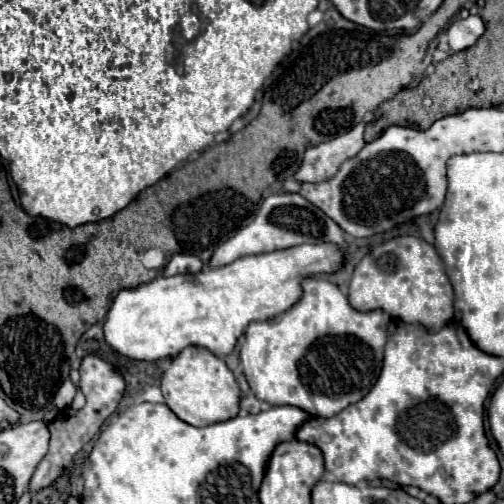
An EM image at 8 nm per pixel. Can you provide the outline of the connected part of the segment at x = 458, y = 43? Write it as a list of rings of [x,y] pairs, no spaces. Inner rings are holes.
[[[470,15],[466,19],[456,19],[446,31],[448,45],[454,53],[472,47],[482,33],[484,33],[484,23],[482,23],[480,15]]]

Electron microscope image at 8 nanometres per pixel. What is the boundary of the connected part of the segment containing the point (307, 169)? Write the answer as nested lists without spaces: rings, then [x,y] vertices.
[[[360,123],[346,135],[340,135],[332,141],[324,141],[316,147],[308,147],[294,179],[300,183],[328,181],[330,177],[334,177],[334,173],[338,173],[340,165],[346,159],[356,157],[364,145],[364,123]]]

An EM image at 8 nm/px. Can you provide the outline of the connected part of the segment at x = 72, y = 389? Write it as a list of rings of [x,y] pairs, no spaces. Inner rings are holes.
[[[66,379],[66,381],[62,383],[62,387],[58,389],[56,397],[54,397],[54,405],[56,405],[58,409],[64,409],[64,407],[68,407],[68,405],[72,403],[74,395],[76,395],[76,385],[74,385],[70,379]]]

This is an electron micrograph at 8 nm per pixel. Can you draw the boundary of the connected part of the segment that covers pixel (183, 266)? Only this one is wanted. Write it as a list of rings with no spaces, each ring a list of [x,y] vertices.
[[[174,255],[168,265],[162,269],[162,275],[172,277],[178,273],[198,273],[202,269],[202,261],[194,255]]]

